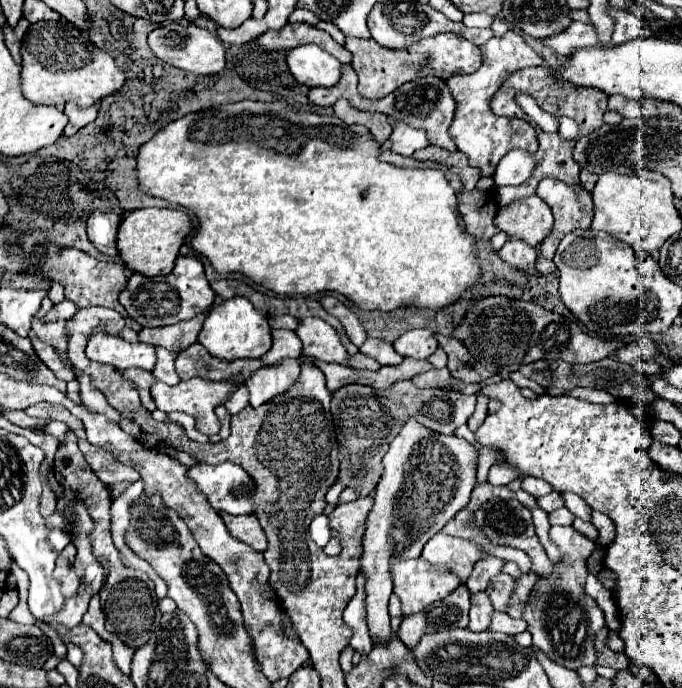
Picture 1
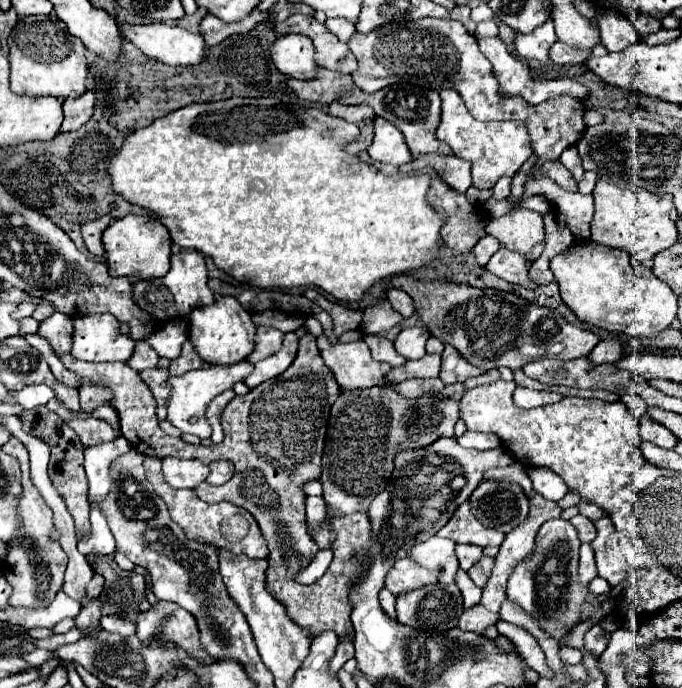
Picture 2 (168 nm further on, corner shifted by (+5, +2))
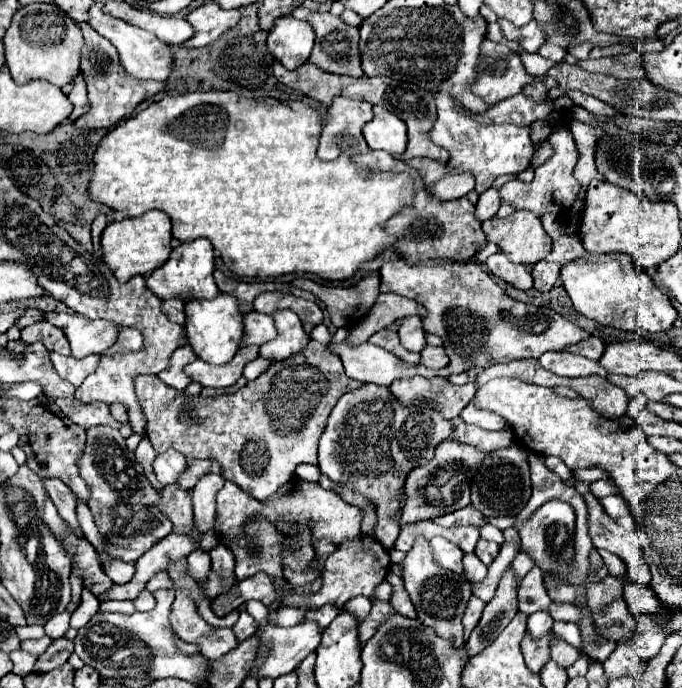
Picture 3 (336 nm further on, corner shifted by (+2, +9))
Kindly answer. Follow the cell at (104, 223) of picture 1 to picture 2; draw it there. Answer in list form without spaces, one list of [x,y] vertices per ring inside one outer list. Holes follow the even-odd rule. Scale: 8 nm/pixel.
[[[102,216],[102,218],[96,218],[96,220],[90,220],[90,222],[82,224],[82,238],[84,238],[86,248],[90,250],[90,254],[104,256],[102,234],[108,228],[110,222],[112,222],[112,216]]]

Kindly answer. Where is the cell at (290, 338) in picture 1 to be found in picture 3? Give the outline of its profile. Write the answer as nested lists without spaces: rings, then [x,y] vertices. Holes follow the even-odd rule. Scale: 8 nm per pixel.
[[[251,311],[251,313],[243,315],[243,339],[239,345],[241,347],[247,347],[247,345],[261,347],[263,343],[271,341],[271,337],[275,337],[275,333],[277,333],[277,329],[273,325],[271,315]]]

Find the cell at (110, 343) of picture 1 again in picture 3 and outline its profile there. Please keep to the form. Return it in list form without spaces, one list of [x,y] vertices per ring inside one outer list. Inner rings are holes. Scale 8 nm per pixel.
[[[45,313],[45,321],[59,327],[69,345],[71,355],[77,359],[83,359],[93,353],[103,353],[115,343],[117,337],[117,325],[103,321],[103,319],[87,319],[83,315],[69,315],[69,313]]]

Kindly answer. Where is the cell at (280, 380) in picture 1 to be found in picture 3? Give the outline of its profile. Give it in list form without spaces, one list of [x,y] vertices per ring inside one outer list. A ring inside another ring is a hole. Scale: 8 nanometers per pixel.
[[[287,309],[275,311],[273,321],[275,321],[277,337],[261,345],[261,357],[265,359],[283,361],[293,353],[299,353],[307,345],[307,339],[311,339],[303,331],[303,325],[293,311],[287,311]]]

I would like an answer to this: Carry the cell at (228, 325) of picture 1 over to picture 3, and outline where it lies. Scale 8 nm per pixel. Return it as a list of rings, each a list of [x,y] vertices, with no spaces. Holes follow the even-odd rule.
[[[219,293],[215,299],[193,299],[185,303],[185,331],[195,355],[207,363],[223,365],[233,359],[243,337],[243,315],[237,309],[233,295]]]

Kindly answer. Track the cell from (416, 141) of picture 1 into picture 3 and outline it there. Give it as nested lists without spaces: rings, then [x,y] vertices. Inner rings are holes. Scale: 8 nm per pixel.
[[[375,105],[373,119],[363,127],[363,137],[371,149],[401,155],[407,145],[407,127],[395,113]]]

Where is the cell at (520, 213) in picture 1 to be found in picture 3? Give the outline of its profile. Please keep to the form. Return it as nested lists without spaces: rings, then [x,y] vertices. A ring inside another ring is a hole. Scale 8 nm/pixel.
[[[527,211],[499,219],[493,217],[483,223],[487,241],[495,243],[513,263],[535,265],[551,253],[553,239],[545,233],[541,219]]]

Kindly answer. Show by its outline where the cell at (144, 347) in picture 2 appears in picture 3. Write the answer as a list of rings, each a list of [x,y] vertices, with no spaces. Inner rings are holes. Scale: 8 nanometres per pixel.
[[[121,327],[117,341],[107,349],[107,355],[115,355],[115,353],[131,353],[131,351],[139,351],[143,347],[143,335],[137,329],[131,327]]]

